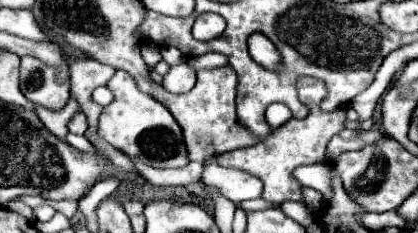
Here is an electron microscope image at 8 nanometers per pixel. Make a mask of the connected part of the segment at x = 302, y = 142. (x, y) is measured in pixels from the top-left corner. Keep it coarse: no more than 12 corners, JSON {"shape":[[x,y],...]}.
{"shape":[[346,110],[290,118],[256,146],[206,160],[264,182],[264,200],[304,200],[292,176],[322,162]]}

